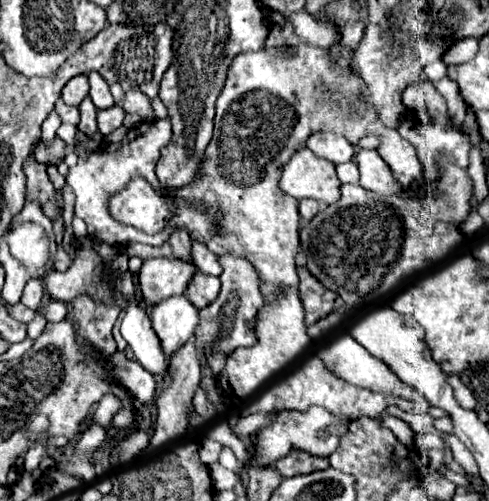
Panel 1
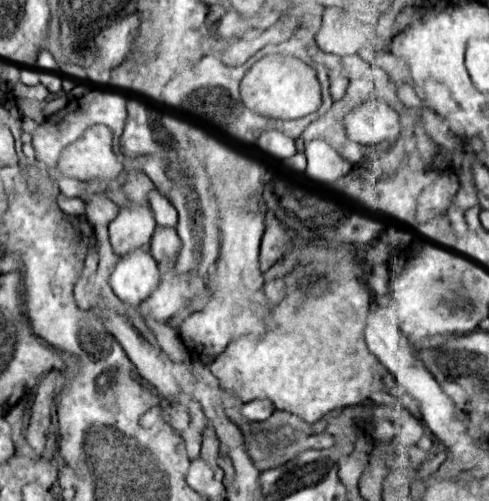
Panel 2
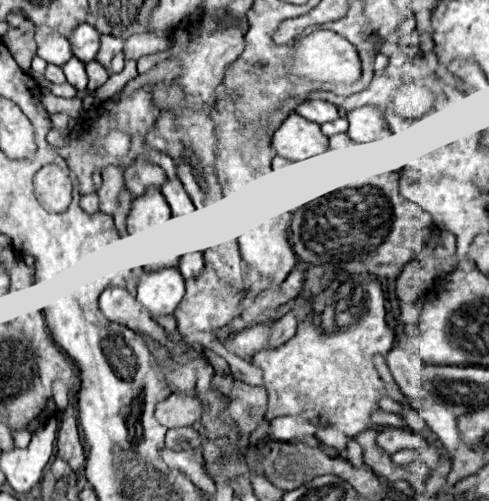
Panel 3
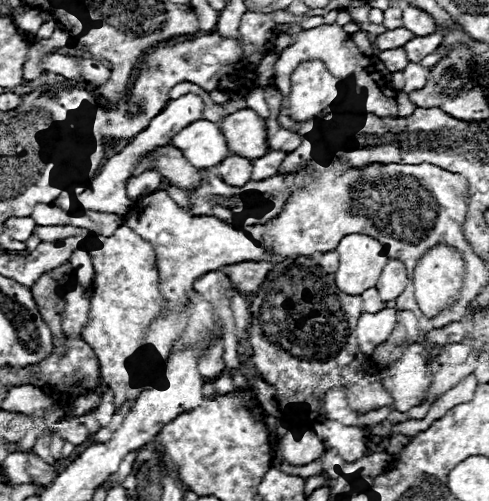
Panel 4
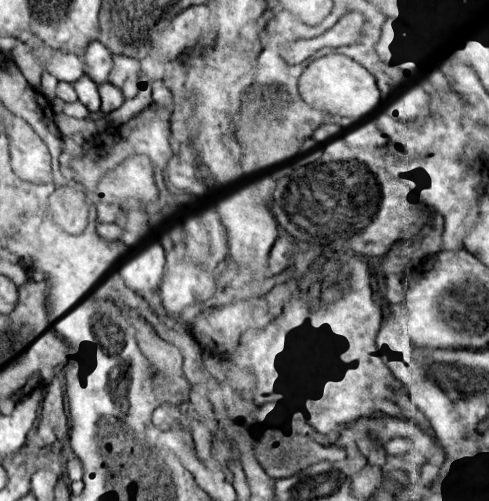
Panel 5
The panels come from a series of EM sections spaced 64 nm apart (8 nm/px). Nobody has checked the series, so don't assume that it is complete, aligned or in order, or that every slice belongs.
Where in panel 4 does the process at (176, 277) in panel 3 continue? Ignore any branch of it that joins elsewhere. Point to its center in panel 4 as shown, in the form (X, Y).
(201, 145)

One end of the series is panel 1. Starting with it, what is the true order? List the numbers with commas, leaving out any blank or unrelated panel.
1, 4, 2, 5, 3

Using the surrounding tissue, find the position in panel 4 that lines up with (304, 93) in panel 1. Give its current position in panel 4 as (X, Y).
(441, 251)

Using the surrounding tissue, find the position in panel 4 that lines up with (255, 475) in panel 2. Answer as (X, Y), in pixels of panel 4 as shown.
(22, 282)

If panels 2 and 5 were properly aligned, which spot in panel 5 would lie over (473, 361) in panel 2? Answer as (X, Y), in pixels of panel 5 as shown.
(486, 380)

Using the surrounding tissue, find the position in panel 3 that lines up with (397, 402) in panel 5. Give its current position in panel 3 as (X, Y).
(405, 416)

